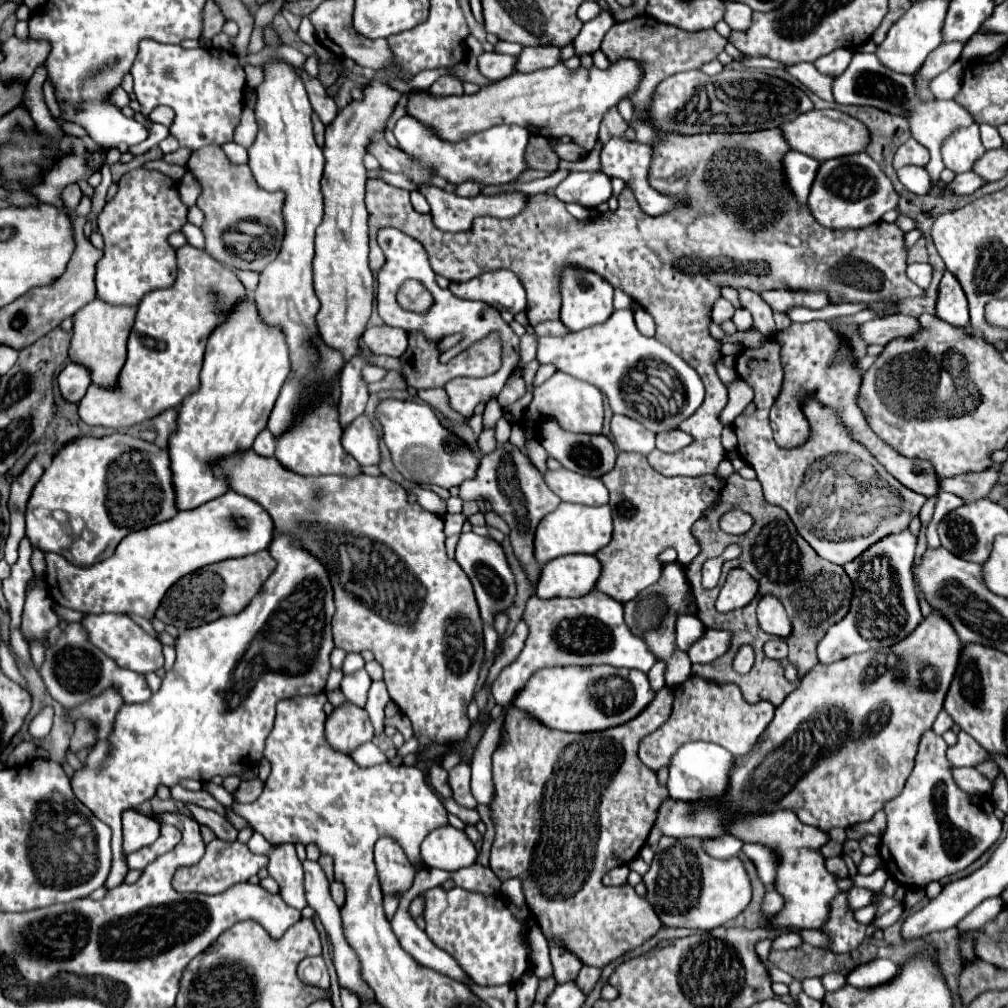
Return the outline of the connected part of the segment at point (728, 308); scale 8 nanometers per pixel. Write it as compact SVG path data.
M718 298L712 308L712 320L716 324L722 324L724 320L730 320L732 314L734 314L734 306L726 298Z

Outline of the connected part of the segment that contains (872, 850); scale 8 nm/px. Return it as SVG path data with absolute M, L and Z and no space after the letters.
M864 836L860 840L860 848L864 854L878 854L880 848L880 838L878 836Z

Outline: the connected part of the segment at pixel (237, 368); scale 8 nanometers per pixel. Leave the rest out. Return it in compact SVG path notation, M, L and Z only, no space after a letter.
M250 298L242 300L236 306L236 310L230 314L228 322L220 324L212 332L212 336L208 338L206 354L204 354L200 386L198 390L188 394L184 402L180 404L180 410L178 410L180 426L168 440L168 454L170 454L172 480L174 480L172 484L176 490L176 510L198 508L200 504L210 502L230 490L224 478L214 476L212 466L230 454L246 452L252 448L256 434L266 428L272 406L288 376L288 366L290 366L290 358L288 358L288 346L286 346L284 334L278 328L270 328L262 322Z

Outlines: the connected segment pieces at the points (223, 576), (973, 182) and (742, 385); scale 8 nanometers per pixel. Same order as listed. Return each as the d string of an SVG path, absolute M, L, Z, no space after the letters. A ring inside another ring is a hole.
M268 550L256 552L244 558L222 560L210 566L204 566L184 578L180 578L164 596L160 608L156 610L156 618L164 624L172 624L178 630L196 628L208 622L214 622L222 616L232 616L248 606L248 602L258 594L266 578L276 568L276 560Z
M964 172L964 174L958 174L952 182L950 182L950 188L956 192L956 194L972 194L976 192L978 188L982 188L986 184L984 178L978 178L978 174L974 172Z
M736 376L736 380L728 384L728 406L720 414L722 424L724 426L732 424L734 418L736 418L736 414L742 414L742 410L752 402L752 396L754 396L752 388L744 380L740 380Z

